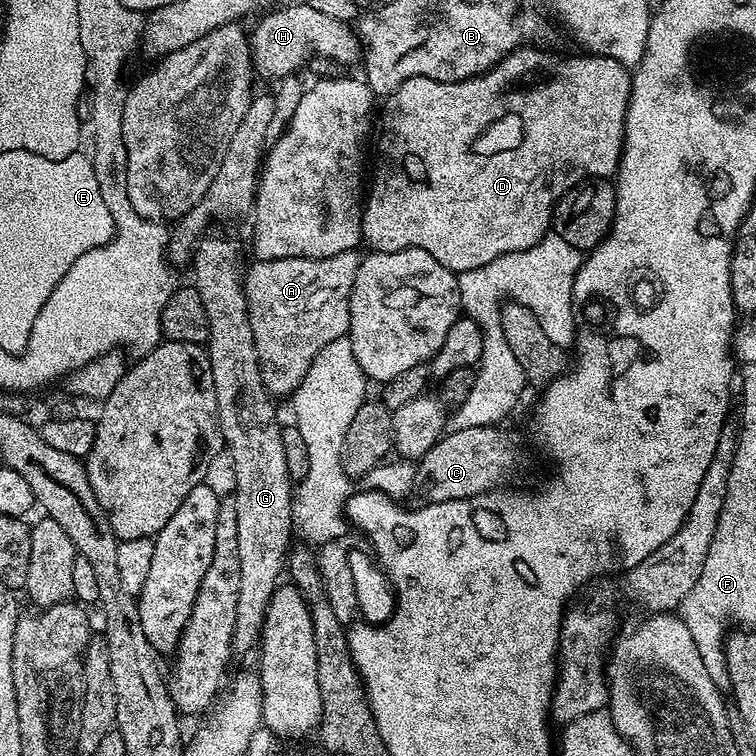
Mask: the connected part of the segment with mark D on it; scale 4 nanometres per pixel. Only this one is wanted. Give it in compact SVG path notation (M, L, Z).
M525 46L516 49L510 53L506 59L495 64L489 72L484 72L480 76L475 76L469 80L459 80L458 82L438 82L434 78L410 78L406 82L402 82L402 86L398 86L392 92L392 95L383 101L384 113L378 116L378 136L380 132L380 157L376 160L376 177L372 180L372 189L367 189L366 199L363 201L364 217L360 220L360 231L362 240L367 247L374 252L397 252L398 250L406 250L407 248L417 248L418 250L426 250L426 254L430 254L438 262L442 262L442 266L446 266L452 272L459 274L462 271L477 269L478 266L484 266L488 262L492 262L494 258L510 254L512 251L524 251L528 247L534 246L538 241L548 235L552 226L552 212L556 208L556 204L562 198L562 194L566 194L576 184L581 184L584 180L593 178L612 178L616 175L616 170L620 166L620 151L624 149L624 119L628 113L628 103L630 103L630 90L632 89L632 72L625 68L624 65L614 62L614 58L606 58L605 56L597 56L595 54L583 54L584 56L555 56L552 52L539 52L536 46Z

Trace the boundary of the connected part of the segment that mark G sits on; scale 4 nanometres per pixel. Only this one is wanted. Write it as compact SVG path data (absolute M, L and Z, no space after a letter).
M205 235L203 239L197 243L194 249L194 257L190 264L192 272L196 275L194 286L198 290L198 294L202 298L202 306L206 306L206 314L210 318L210 334L206 351L208 353L208 361L210 362L210 370L212 371L212 381L214 382L214 394L216 395L216 411L220 422L220 434L223 443L226 445L226 456L232 459L232 468L236 471L236 509L234 515L236 518L236 529L238 530L238 558L240 559L240 569L242 570L242 579L238 585L238 610L234 618L234 634L232 635L232 650L237 657L244 656L248 651L255 649L261 643L261 632L263 630L264 619L266 618L267 604L271 600L271 596L275 594L275 590L281 583L280 575L283 577L286 572L286 561L290 555L290 547L292 536L294 540L294 525L292 522L292 501L294 499L294 482L288 476L288 467L286 466L286 450L284 445L286 437L280 433L280 424L276 421L276 408L272 405L270 390L264 385L264 379L260 373L260 363L258 362L258 354L254 346L254 334L250 330L250 314L248 313L248 303L246 302L246 294L244 293L244 285L242 283L242 264L240 268L240 248L232 240L227 240L224 236Z

